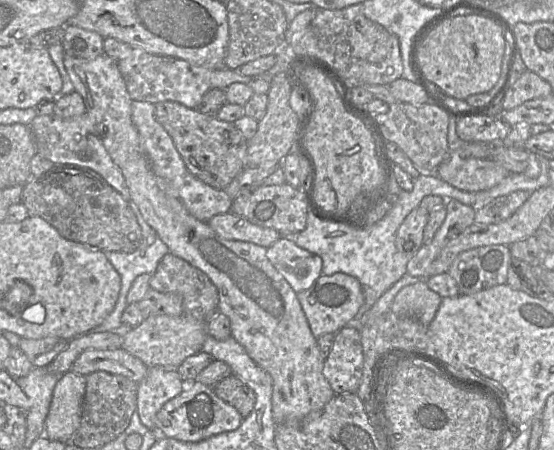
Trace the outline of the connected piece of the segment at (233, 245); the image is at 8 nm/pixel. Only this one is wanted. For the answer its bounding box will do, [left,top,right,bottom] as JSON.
[64,54,335,425]

